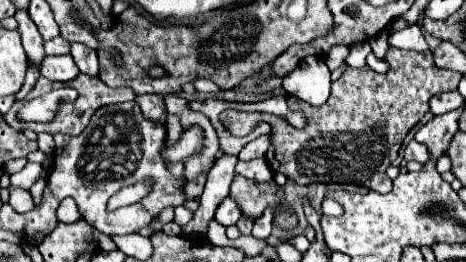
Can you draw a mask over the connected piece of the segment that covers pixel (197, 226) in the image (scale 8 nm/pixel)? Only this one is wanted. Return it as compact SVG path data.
M223 154L215 162L215 166L209 170L207 182L205 182L205 190L199 196L199 204L201 206L197 208L193 220L183 226L183 236L193 236L193 238L203 238L205 236L207 222L213 218L215 208L219 206L219 202L229 194L229 186L233 182L237 162L239 162L237 156Z

